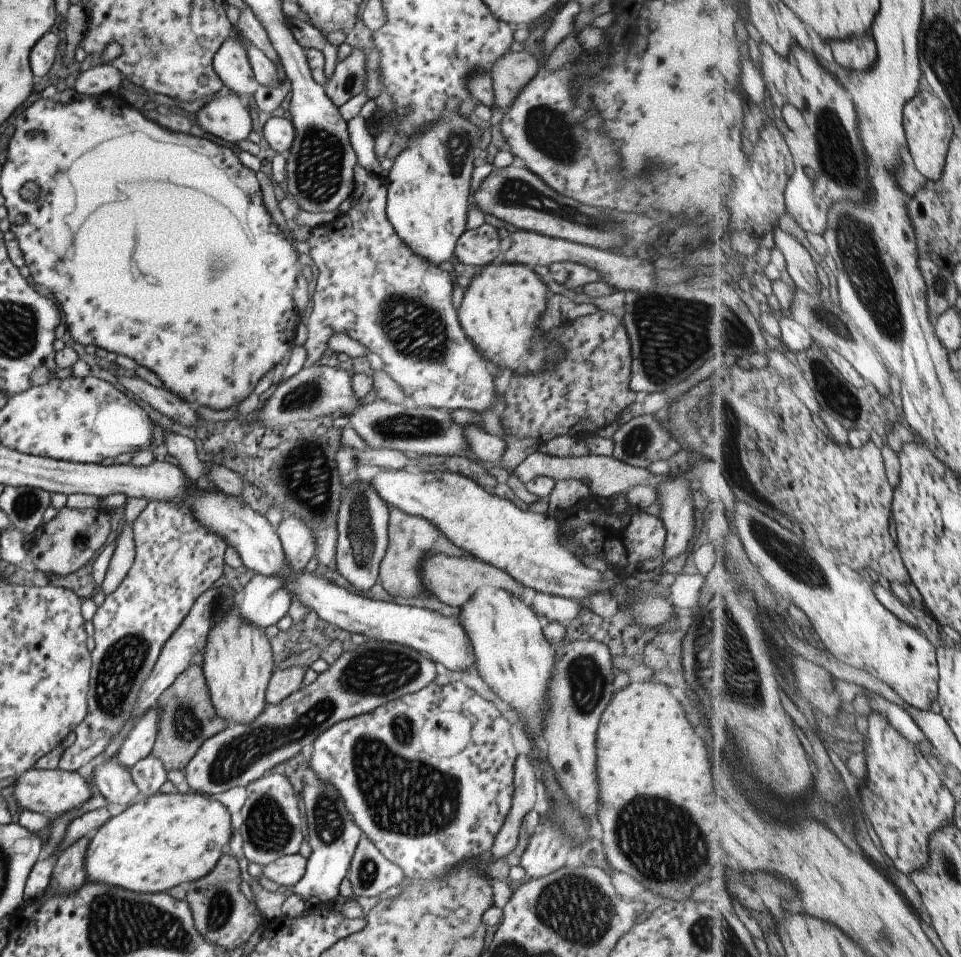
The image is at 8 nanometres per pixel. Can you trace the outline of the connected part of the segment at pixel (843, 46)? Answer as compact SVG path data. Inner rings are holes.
M864 36L862 42L858 38L834 42L834 52L836 60L843 68L848 69L848 72L874 69L878 62L878 46L876 40L870 36Z

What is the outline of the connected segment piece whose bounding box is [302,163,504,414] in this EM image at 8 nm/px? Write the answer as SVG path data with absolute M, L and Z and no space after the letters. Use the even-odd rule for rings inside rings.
M359 163L355 170L355 188L348 199L352 204L351 210L340 214L331 223L312 228L307 240L320 275L312 296L312 312L306 320L309 332L303 346L308 356L302 368L308 368L319 360L328 347L331 335L342 332L383 359L384 372L404 389L410 405L448 411L470 410L480 414L494 411L498 404L504 402L504 397L496 392L488 362L467 340L459 324L457 310L452 304L454 286L450 274L418 257L398 237L386 215L386 180L367 172Z

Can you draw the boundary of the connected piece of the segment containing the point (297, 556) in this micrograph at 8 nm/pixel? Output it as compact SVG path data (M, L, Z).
M295 515L284 517L275 532L289 564L295 571L301 571L315 556L317 544L313 532Z

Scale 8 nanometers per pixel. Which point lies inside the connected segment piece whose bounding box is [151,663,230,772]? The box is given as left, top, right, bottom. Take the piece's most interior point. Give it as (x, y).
(188, 718)

